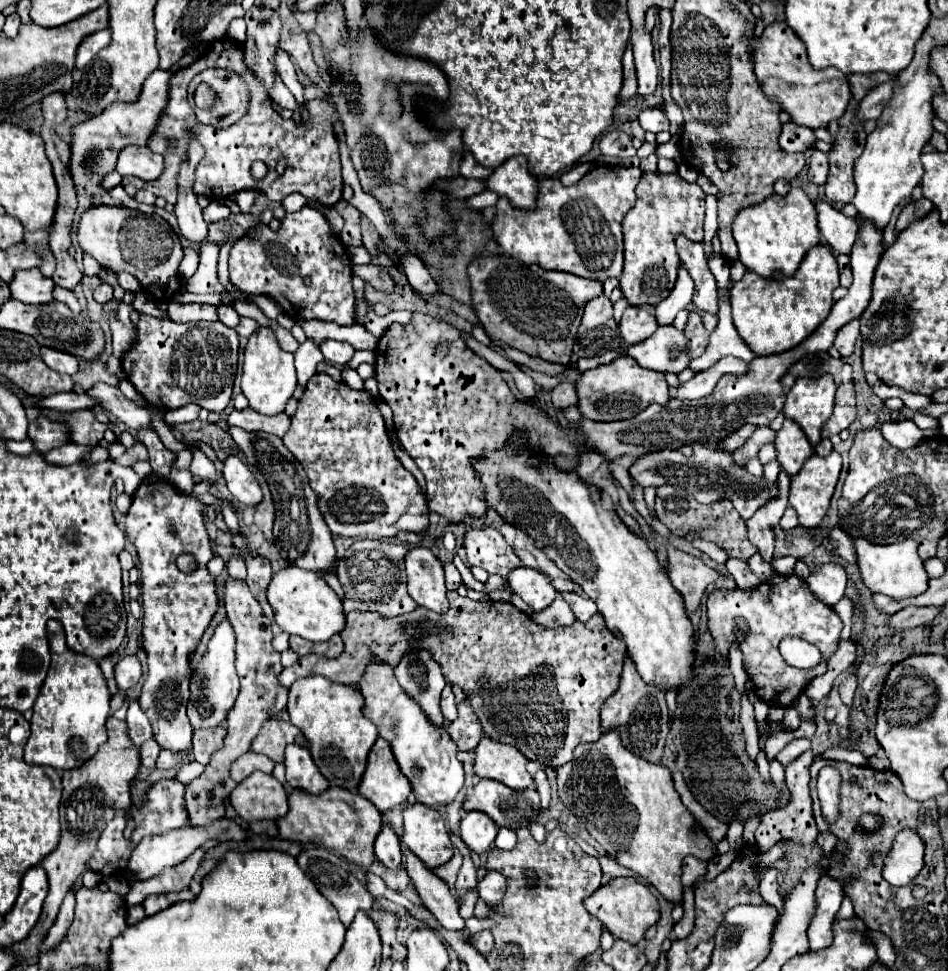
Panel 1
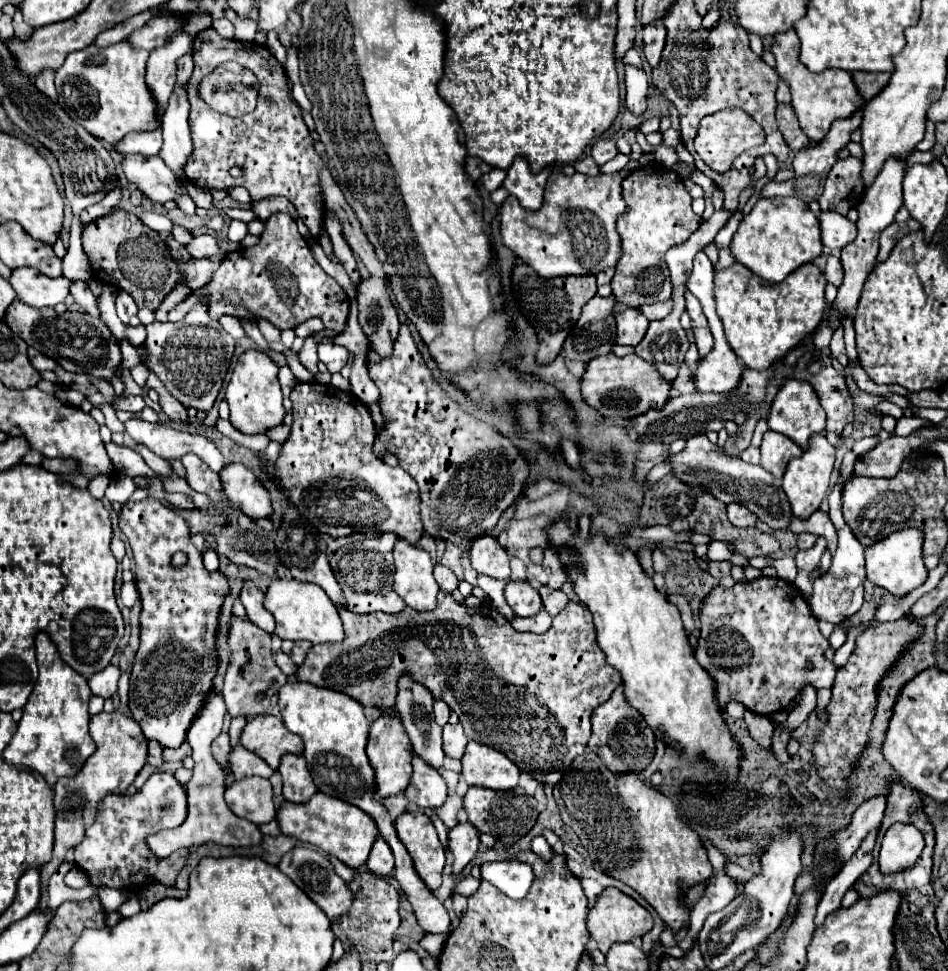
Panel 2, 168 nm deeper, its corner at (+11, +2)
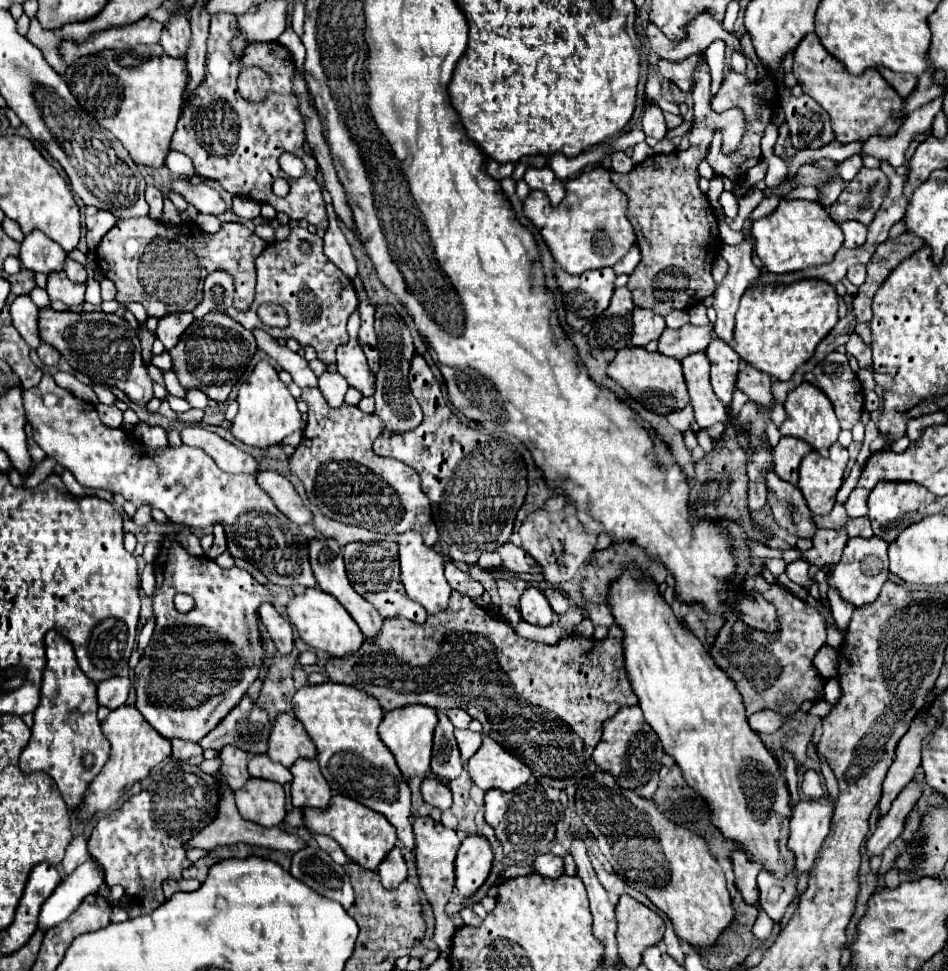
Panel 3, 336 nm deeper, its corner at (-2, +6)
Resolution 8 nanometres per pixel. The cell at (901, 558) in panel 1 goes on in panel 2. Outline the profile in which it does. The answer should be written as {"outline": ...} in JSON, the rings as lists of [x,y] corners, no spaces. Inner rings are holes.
{"outline":[[[904,529],[888,535],[884,541],[866,547],[866,579],[898,597],[904,597],[920,587],[928,577],[922,561],[922,537],[924,535],[918,529]]]}

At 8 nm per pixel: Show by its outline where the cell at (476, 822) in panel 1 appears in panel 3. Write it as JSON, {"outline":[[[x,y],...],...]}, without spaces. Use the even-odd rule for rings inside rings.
{"outline":[[[483,835],[465,837],[455,859],[455,887],[461,897],[471,899],[491,873],[493,853]]]}

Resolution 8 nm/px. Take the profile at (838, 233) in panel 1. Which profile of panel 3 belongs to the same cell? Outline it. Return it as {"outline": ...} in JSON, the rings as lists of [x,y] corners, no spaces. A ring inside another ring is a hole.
{"outline":[[[845,221],[845,225],[841,225],[843,233],[845,233],[845,247],[861,247],[865,243],[867,237],[867,227],[855,221]]]}

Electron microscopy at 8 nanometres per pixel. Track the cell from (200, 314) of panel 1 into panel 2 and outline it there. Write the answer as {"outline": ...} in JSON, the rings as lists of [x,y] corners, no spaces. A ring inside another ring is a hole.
{"outline":[[[276,213],[264,223],[260,243],[250,249],[242,249],[240,259],[224,259],[218,271],[212,275],[208,287],[194,291],[182,303],[168,311],[168,321],[180,321],[184,315],[206,299],[210,319],[218,319],[222,313],[230,313],[238,319],[264,317],[278,329],[290,329],[304,323],[310,317],[324,321],[330,331],[344,331],[348,319],[348,295],[344,289],[318,265],[310,245],[298,233],[296,221],[290,215]]]}

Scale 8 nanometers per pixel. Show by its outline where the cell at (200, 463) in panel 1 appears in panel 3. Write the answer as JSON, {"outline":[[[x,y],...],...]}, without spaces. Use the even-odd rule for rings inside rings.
{"outline":[[[49,373],[43,375],[41,383],[23,391],[23,403],[27,411],[27,421],[33,425],[33,441],[45,451],[47,457],[55,459],[61,467],[69,469],[79,485],[89,489],[105,489],[121,493],[135,507],[147,505],[161,509],[171,521],[187,525],[195,531],[203,531],[213,523],[221,523],[225,527],[225,535],[229,541],[229,553],[233,559],[245,559],[255,565],[273,585],[285,587],[315,587],[317,581],[313,577],[309,565],[309,539],[303,535],[301,527],[289,521],[275,505],[273,499],[257,485],[253,475],[231,475],[217,467],[217,463],[205,455],[201,449],[193,449],[187,445],[167,447],[167,449],[151,449],[143,445],[133,433],[125,429],[109,429],[101,423],[95,407],[91,403],[81,401],[67,389],[59,387]]]}

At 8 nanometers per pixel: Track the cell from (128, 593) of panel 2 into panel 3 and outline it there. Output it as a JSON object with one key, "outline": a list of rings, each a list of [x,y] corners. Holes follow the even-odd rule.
{"outline":[[[145,565],[143,573],[141,573],[141,589],[151,595],[155,591],[155,575],[153,575],[153,565]]]}

